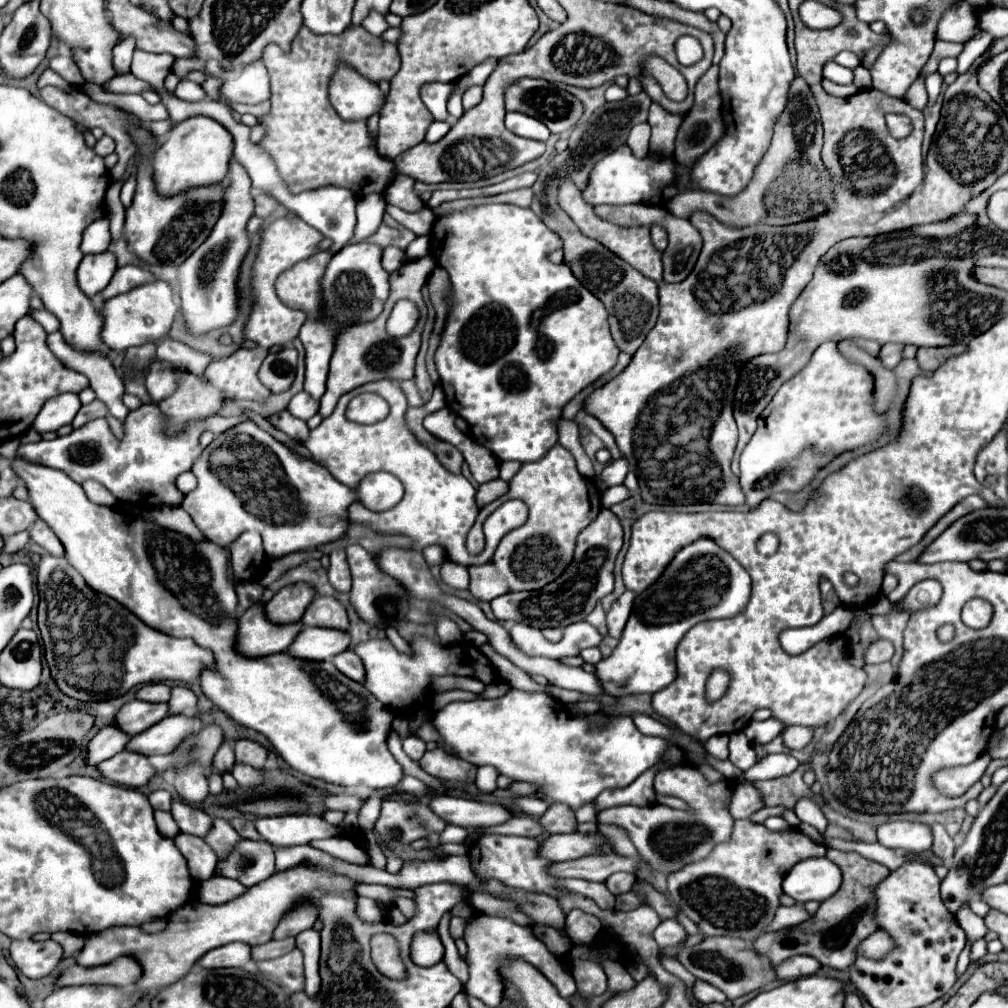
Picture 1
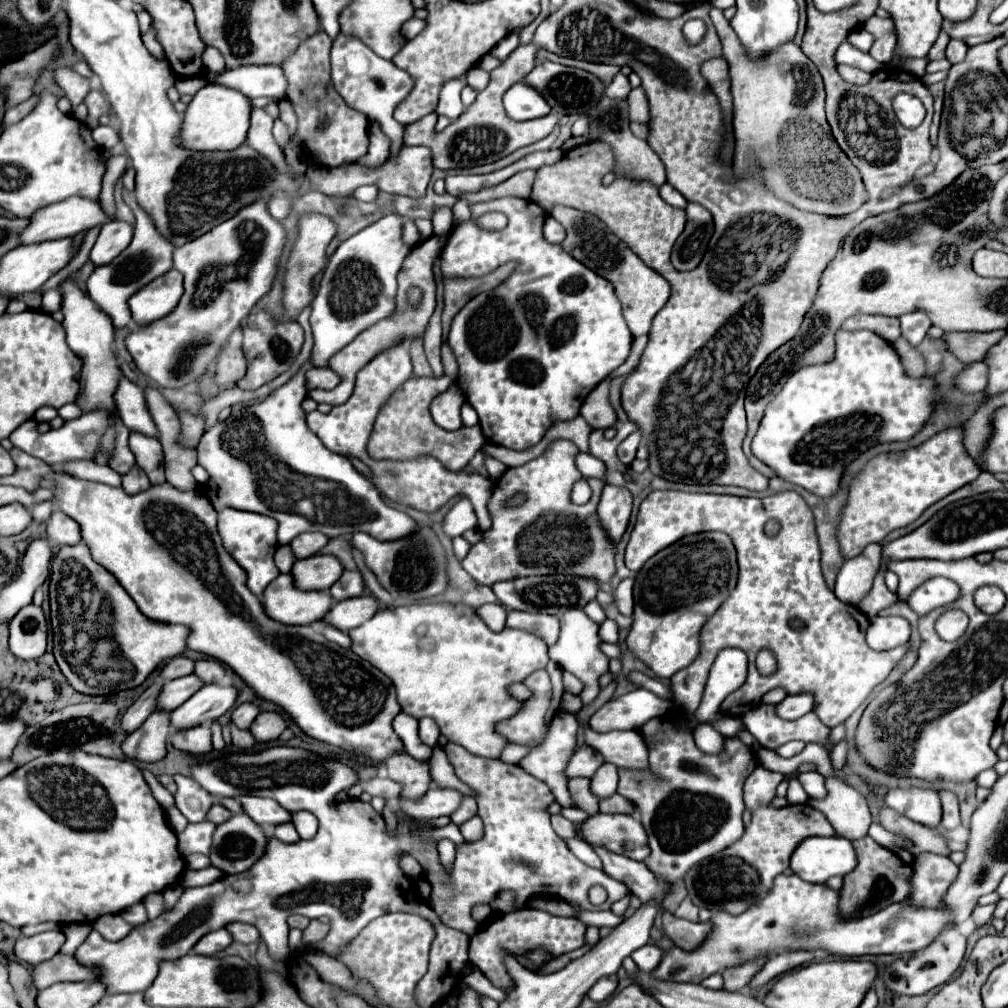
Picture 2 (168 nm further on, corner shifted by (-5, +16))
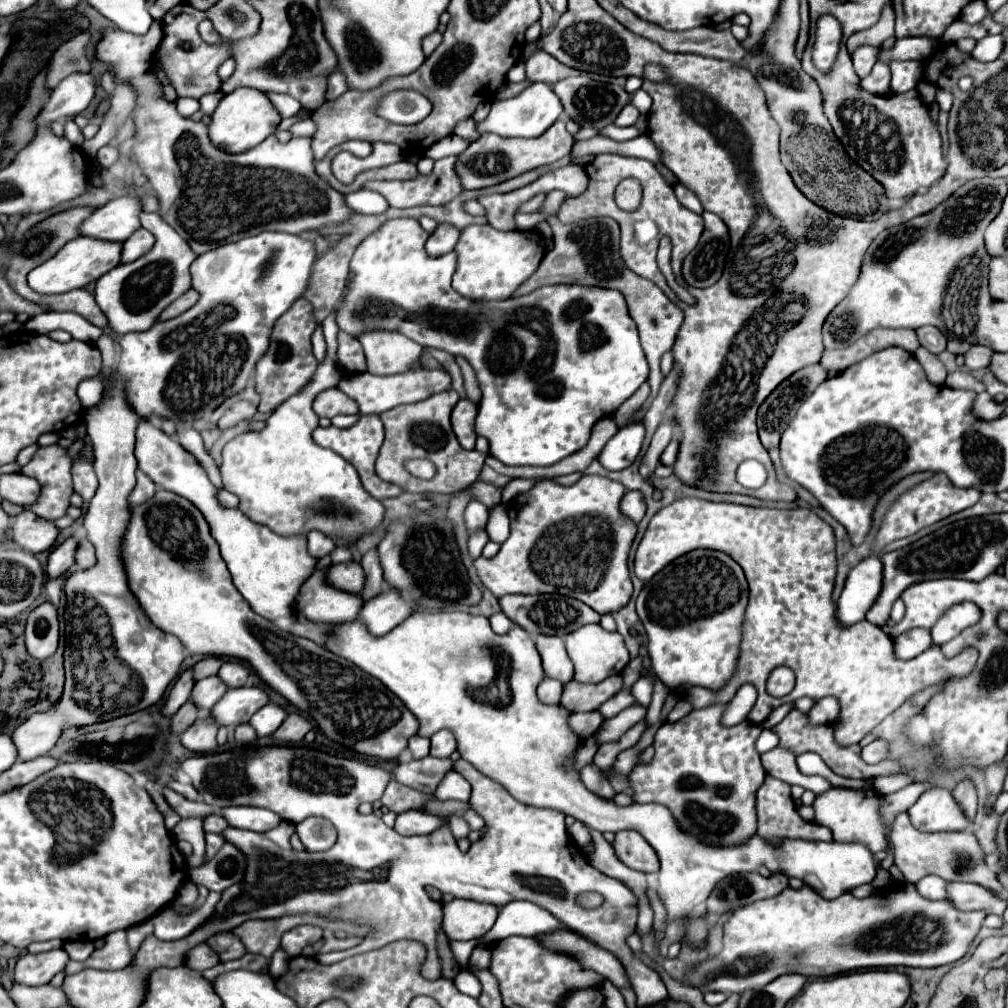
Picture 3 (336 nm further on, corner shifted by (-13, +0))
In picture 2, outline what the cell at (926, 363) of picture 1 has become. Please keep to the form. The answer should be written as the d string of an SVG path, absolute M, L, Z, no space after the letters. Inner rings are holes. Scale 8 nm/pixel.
M1003 330L995 332L947 332L943 336L947 348L961 360L961 362L983 362L989 348L995 346L1005 336Z

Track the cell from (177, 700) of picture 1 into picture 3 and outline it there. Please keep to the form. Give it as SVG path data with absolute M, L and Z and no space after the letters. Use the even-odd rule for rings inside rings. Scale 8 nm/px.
M227 660L223 662L223 666L219 668L217 676L221 676L221 680L227 684L227 688L239 688L247 684L251 670L247 664L237 662L237 660Z

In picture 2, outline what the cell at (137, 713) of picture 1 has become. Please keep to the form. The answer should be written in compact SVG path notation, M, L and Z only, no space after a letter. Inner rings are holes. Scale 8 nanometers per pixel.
M189 674L189 676L181 676L165 682L159 694L159 708L169 708L169 710L179 708L179 704L189 700L201 686L203 682L197 674Z

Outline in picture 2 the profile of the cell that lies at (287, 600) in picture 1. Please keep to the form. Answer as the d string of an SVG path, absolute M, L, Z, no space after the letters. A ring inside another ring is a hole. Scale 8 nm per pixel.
M315 554L309 558L297 560L291 574L297 580L299 588L329 590L343 574L343 566L335 556Z

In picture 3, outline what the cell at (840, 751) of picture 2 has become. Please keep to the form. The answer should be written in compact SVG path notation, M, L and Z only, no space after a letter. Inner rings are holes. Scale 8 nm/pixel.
M873 740L871 744L867 744L863 750L861 750L861 758L867 762L867 764L877 764L881 760L885 760L887 756L887 744L883 740Z

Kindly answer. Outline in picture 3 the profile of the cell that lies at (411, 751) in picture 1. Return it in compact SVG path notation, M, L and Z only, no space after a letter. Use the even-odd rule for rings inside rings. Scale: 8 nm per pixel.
M439 730L431 736L431 754L435 758L449 758L457 748L457 742L449 730Z

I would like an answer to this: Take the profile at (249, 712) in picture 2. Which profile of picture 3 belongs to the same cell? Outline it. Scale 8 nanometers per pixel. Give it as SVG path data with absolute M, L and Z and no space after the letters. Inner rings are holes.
M267 704L265 708L261 708L253 718L251 718L251 726L255 728L257 736L263 738L263 736L271 736L285 720L285 710L279 708L277 704Z

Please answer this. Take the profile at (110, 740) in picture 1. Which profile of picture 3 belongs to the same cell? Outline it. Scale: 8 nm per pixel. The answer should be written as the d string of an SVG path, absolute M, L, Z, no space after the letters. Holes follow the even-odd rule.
M191 670L183 672L179 676L179 680L175 682L175 686L171 688L171 692L169 692L169 696L167 696L167 700L165 700L163 708L161 708L161 714L163 716L173 716L189 700L193 684L195 682L193 682L193 676L191 676Z

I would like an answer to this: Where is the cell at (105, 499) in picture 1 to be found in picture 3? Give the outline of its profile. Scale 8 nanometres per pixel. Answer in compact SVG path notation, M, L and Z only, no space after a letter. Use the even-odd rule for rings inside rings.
M77 440L71 448L69 448L69 456L73 458L73 490L85 500L89 502L95 492L97 492L97 476L93 470L93 464L83 462L77 458L77 450L81 450L81 440Z

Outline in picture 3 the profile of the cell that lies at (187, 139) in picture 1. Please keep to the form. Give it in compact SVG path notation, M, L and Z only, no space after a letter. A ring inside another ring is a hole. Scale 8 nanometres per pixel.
M237 88L233 94L227 94L221 98L219 106L211 114L209 128L209 140L213 146L225 150L225 152L245 152L257 144L261 144L267 136L271 136L281 122L281 116L271 106L267 96L261 90L253 88Z

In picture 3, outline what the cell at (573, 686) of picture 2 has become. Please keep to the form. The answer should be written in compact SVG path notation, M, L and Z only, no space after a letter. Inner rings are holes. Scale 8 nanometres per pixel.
M621 690L611 700L607 700L605 704L601 704L597 710L603 714L603 718L613 718L615 714L619 714L623 708L631 706L633 702L635 702L635 698L631 696L631 692L629 690Z

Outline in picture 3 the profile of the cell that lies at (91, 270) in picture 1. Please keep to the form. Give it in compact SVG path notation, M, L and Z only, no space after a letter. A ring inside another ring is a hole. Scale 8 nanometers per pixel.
M139 228L129 240L123 242L123 250L121 250L121 264L129 264L129 262L135 262L139 256L147 254L153 246L155 238L151 232L147 232L145 228Z

